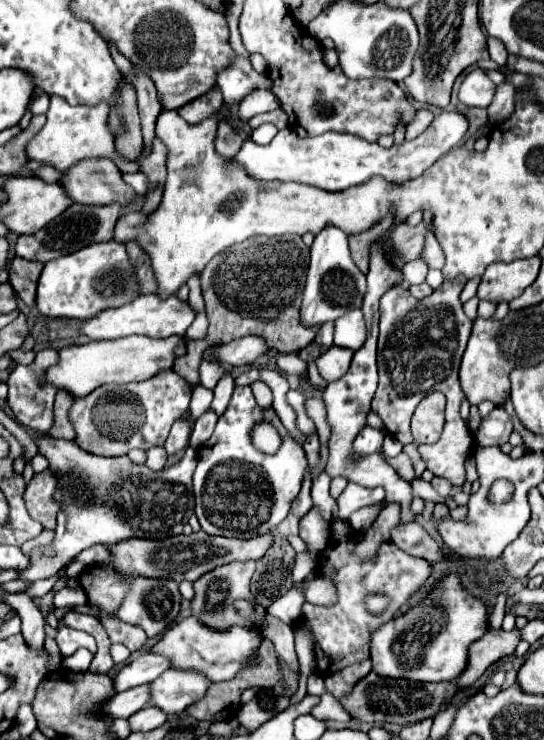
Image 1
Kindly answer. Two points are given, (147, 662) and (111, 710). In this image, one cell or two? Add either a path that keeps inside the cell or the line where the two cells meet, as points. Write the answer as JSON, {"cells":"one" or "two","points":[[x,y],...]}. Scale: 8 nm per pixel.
{"cells":"two","points":[[117,692],[127,691],[128,689],[146,683],[150,684]]}

